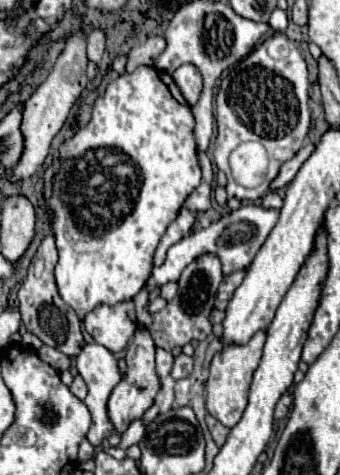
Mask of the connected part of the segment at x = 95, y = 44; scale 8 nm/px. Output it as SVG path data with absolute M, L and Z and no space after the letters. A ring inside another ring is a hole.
M94 28L88 34L88 58L92 62L100 62L104 50L106 50L106 34L102 28Z

